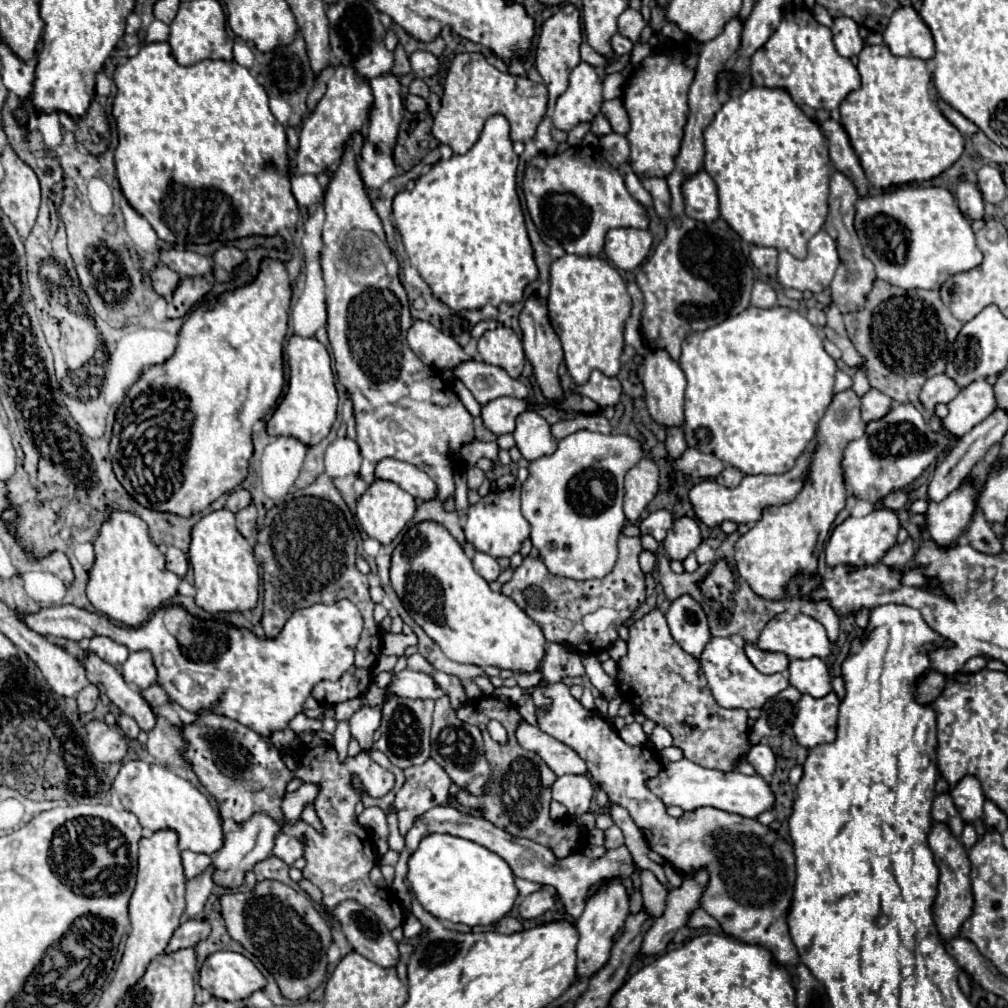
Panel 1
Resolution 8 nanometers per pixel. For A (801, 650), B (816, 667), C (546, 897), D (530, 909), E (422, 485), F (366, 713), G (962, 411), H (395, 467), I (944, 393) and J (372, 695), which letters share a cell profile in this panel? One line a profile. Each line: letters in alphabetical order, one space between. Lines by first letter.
A
B
C D
E H
F
G
I
J

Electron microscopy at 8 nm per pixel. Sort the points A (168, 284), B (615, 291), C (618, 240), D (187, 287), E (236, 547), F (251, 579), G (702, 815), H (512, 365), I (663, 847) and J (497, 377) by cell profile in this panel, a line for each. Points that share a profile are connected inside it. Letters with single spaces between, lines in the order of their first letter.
A
B
C
D
E F
G I
H
J

